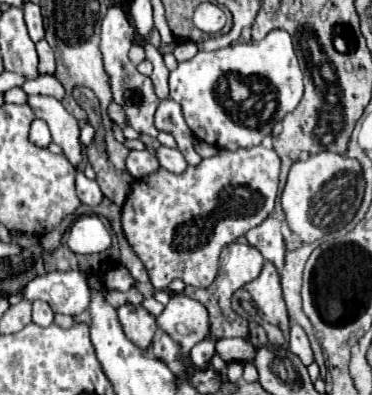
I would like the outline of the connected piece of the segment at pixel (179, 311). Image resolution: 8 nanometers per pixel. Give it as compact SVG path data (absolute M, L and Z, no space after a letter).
M177 293L177 295L171 295L163 313L155 317L155 323L173 341L177 341L181 345L181 355L187 357L187 365L183 367L181 377L187 379L187 373L191 373L191 369L193 369L189 365L189 351L193 345L203 341L209 331L207 309L199 301L195 301L183 293Z

